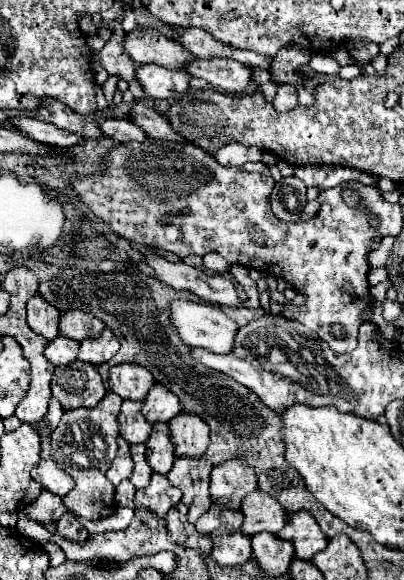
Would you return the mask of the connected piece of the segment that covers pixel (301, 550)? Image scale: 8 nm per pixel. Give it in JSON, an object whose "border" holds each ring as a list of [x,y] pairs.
{"border":[[[304,510],[292,514],[286,520],[280,534],[276,534],[276,536],[280,540],[288,540],[288,542],[294,544],[298,560],[312,560],[314,554],[324,550],[326,544],[328,544],[326,536],[322,534],[322,530],[320,530],[318,522],[314,520],[314,516],[304,512]]]}

